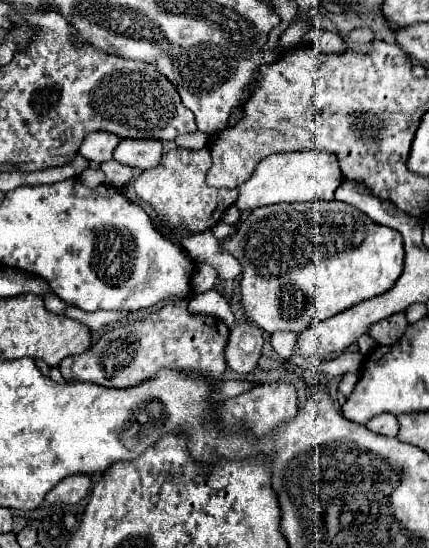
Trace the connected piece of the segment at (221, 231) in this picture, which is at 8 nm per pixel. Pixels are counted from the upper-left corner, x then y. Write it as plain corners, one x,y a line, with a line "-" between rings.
219,222
219,224
213,228
213,234
215,234
217,240
225,240
225,238
229,238
231,234
235,234
237,228
239,228
237,224
225,224
225,222

